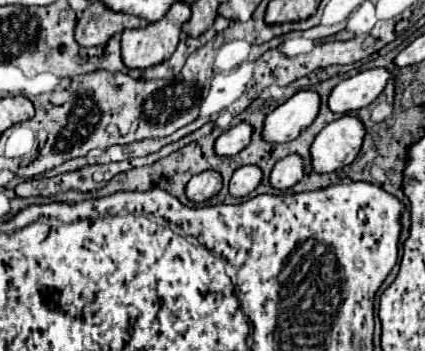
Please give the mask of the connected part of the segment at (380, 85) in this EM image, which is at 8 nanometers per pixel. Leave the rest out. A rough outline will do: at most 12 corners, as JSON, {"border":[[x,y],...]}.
{"border":[[373,68],[343,80],[331,92],[331,110],[369,106],[393,74]]}

